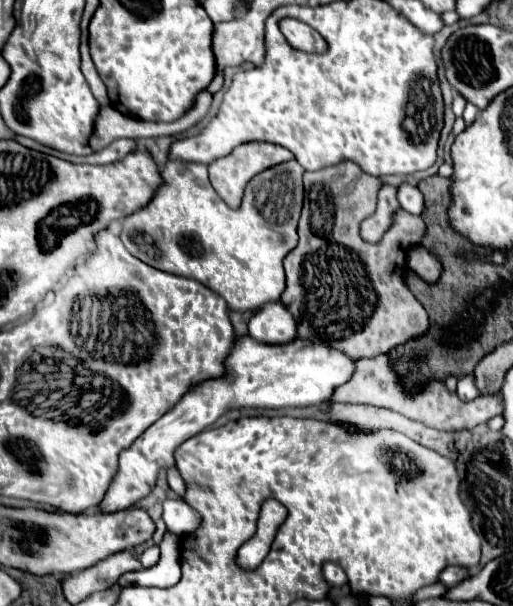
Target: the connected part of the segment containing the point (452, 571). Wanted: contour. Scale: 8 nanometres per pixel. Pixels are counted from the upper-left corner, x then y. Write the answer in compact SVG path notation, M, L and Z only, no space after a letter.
M445 567L439 575L439 583L443 583L445 587L453 587L459 581L463 581L467 577L467 571L461 567Z

